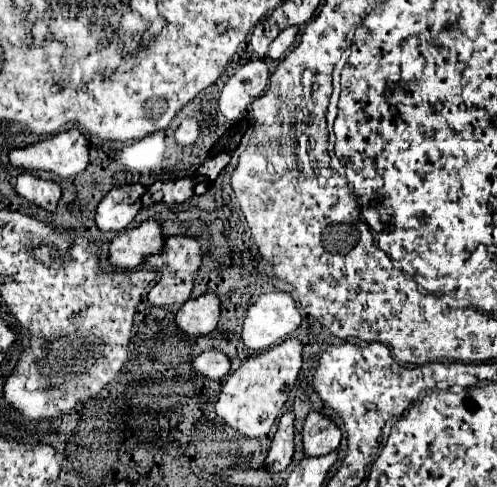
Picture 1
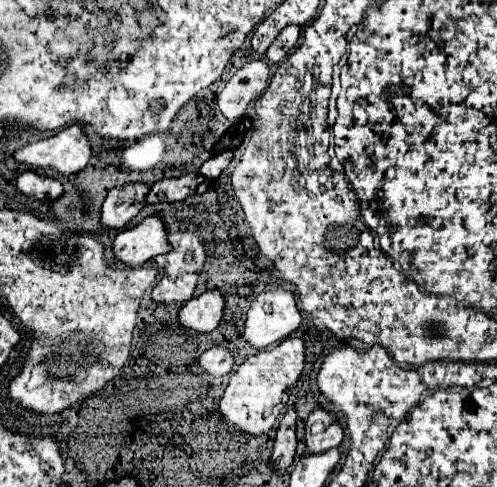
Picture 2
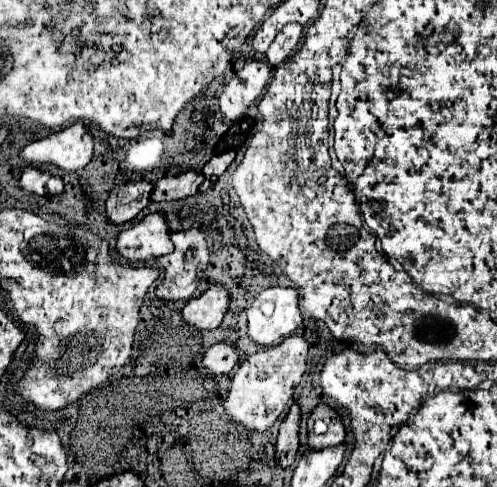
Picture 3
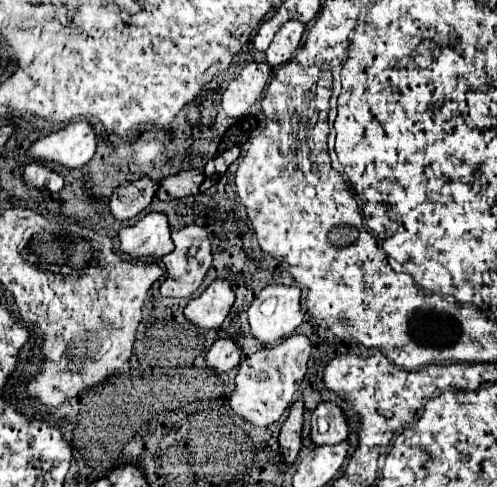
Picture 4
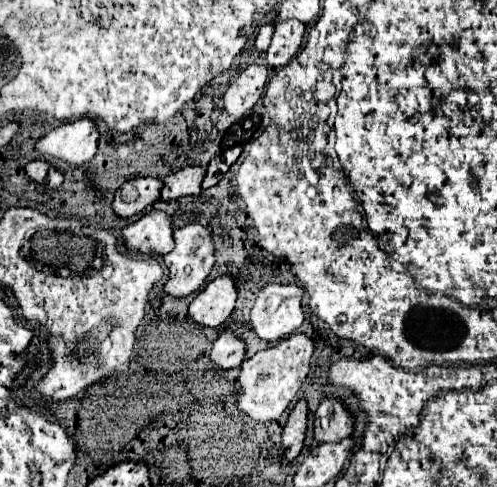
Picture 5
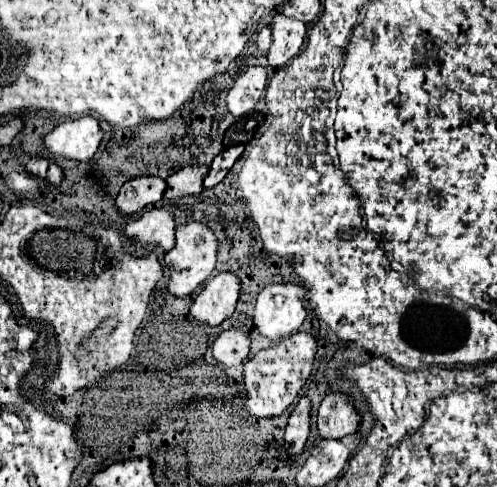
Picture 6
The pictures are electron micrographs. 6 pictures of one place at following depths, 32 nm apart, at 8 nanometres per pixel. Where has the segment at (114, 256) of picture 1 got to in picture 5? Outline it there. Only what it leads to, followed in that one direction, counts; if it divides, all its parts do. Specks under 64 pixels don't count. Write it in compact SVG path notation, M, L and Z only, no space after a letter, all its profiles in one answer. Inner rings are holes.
M150 210L136 222L122 228L124 244L128 250L138 250L142 254L168 254L174 248L172 238L172 218L166 212Z

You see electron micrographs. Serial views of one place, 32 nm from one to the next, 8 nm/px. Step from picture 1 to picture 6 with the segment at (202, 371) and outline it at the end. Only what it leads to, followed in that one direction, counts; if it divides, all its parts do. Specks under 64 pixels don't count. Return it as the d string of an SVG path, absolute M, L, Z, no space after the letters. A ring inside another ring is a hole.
M228 328L224 330L214 346L212 346L214 358L222 366L238 366L242 364L250 354L250 334L242 328Z

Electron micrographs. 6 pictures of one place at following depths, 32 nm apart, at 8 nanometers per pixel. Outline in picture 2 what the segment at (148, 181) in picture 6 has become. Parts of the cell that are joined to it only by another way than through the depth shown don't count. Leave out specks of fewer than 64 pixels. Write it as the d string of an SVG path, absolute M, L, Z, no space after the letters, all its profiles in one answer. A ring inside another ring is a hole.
M132 182L120 188L112 188L102 204L100 222L106 228L114 228L114 230L124 228L146 206L148 188L150 186L144 182Z

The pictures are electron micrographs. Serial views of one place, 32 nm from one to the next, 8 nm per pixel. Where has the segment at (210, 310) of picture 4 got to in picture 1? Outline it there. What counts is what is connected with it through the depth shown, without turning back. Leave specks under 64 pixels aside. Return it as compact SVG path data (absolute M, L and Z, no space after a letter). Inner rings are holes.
M206 292L198 298L188 300L176 314L176 324L190 336L210 334L220 320L220 298L218 294Z

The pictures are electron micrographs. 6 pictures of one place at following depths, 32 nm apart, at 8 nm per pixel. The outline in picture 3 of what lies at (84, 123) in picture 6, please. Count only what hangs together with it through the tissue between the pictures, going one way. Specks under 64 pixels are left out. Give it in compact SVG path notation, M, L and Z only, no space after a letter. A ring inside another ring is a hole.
M72 124L54 132L42 140L28 144L22 150L22 158L28 164L44 166L54 164L62 170L82 170L94 154L94 138L86 124Z

